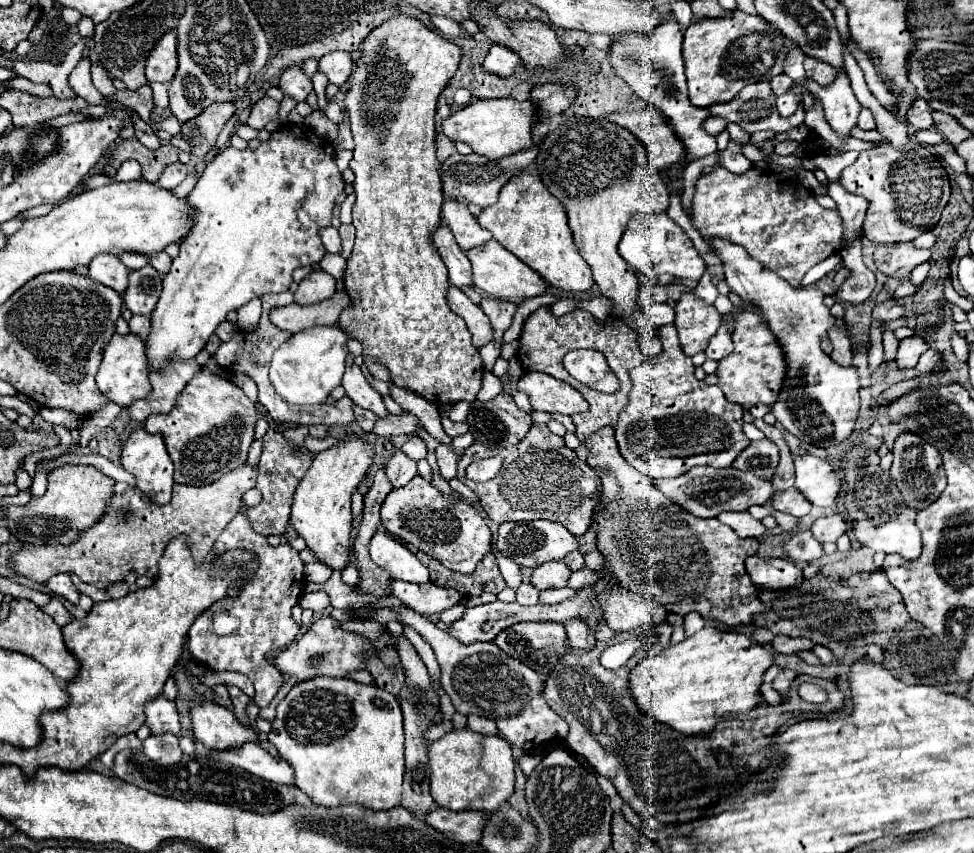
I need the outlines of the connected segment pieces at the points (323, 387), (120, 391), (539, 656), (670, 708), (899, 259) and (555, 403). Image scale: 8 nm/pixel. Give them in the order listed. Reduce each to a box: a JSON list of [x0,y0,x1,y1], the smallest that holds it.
[[271,326,349,404],[95,334,151,408],[493,622,567,676],[629,628,773,736],[873,242,931,278],[517,372,587,416]]

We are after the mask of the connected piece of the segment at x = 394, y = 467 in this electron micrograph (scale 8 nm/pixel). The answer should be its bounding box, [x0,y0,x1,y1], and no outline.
[385,450,417,488]

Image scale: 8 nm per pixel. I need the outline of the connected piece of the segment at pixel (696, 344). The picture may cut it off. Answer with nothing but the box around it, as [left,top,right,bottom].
[675,292,721,356]

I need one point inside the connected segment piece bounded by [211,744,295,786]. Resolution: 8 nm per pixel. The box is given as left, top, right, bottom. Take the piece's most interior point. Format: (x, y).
(251, 757)

